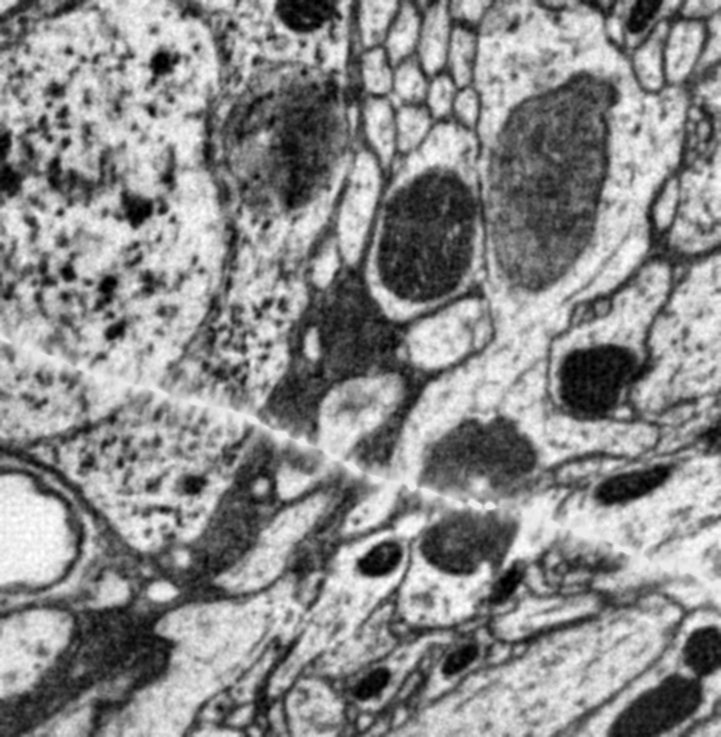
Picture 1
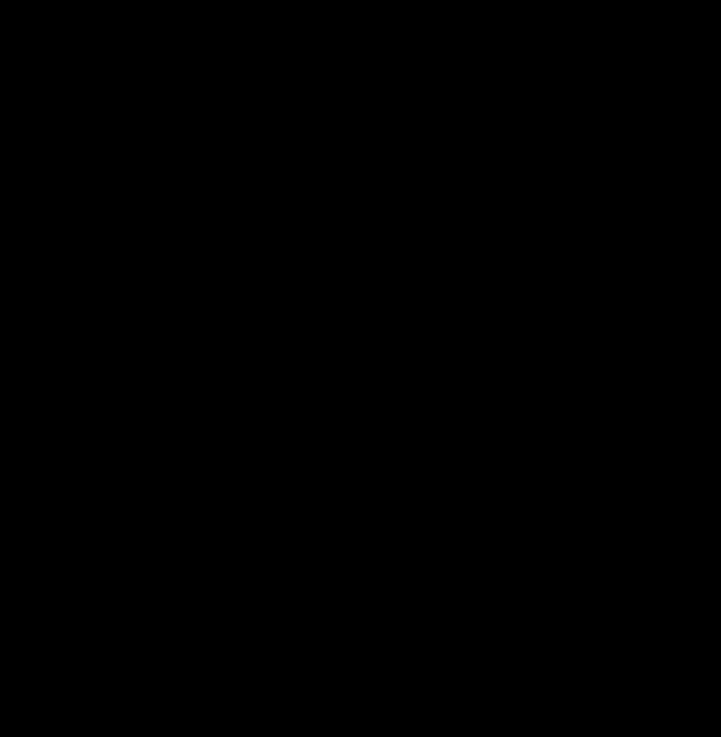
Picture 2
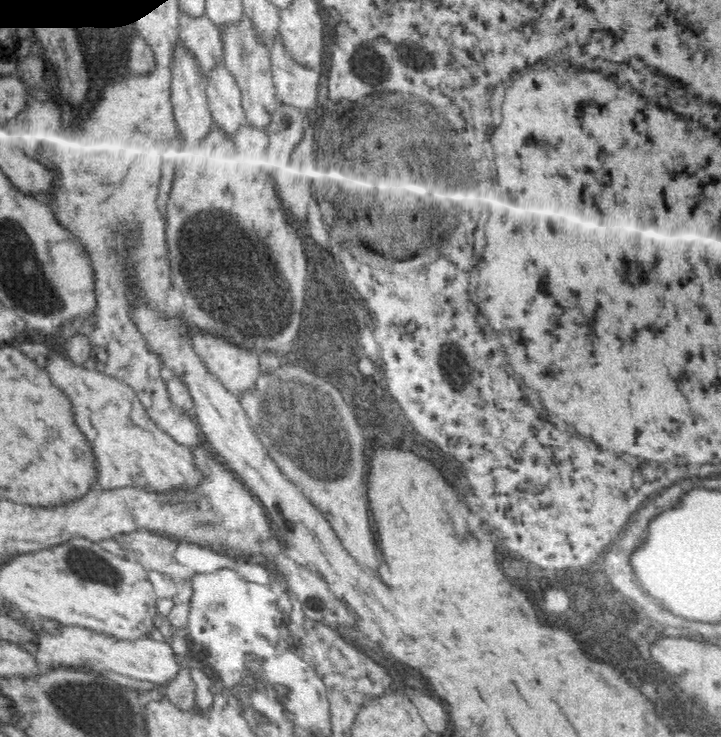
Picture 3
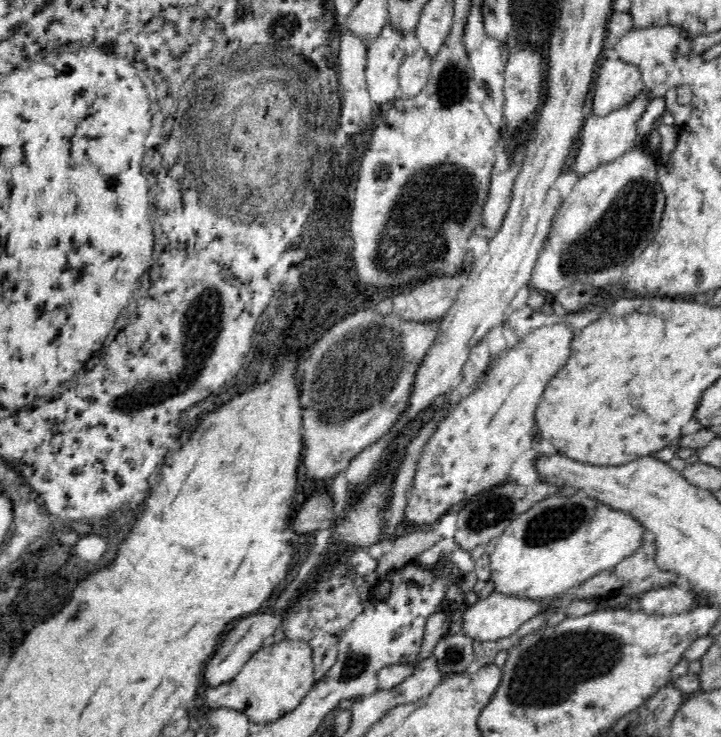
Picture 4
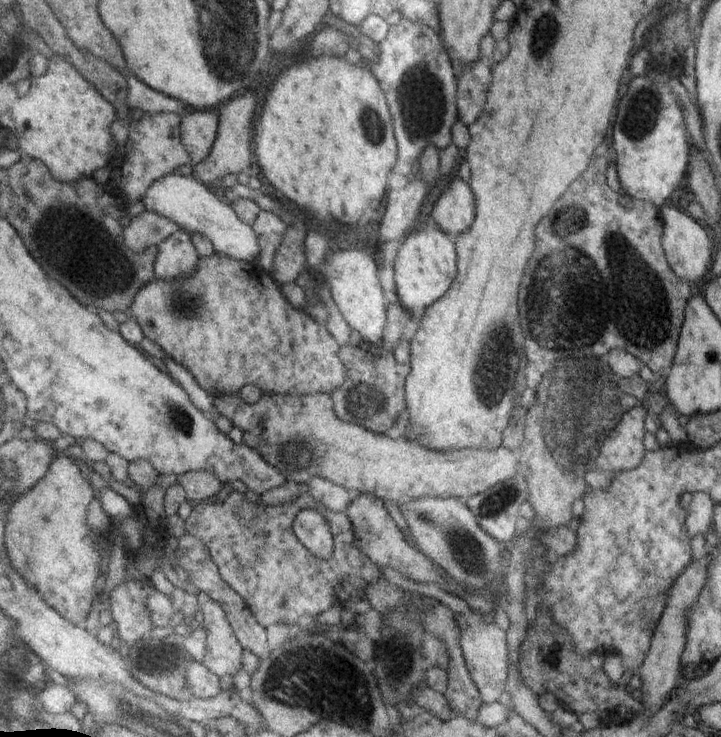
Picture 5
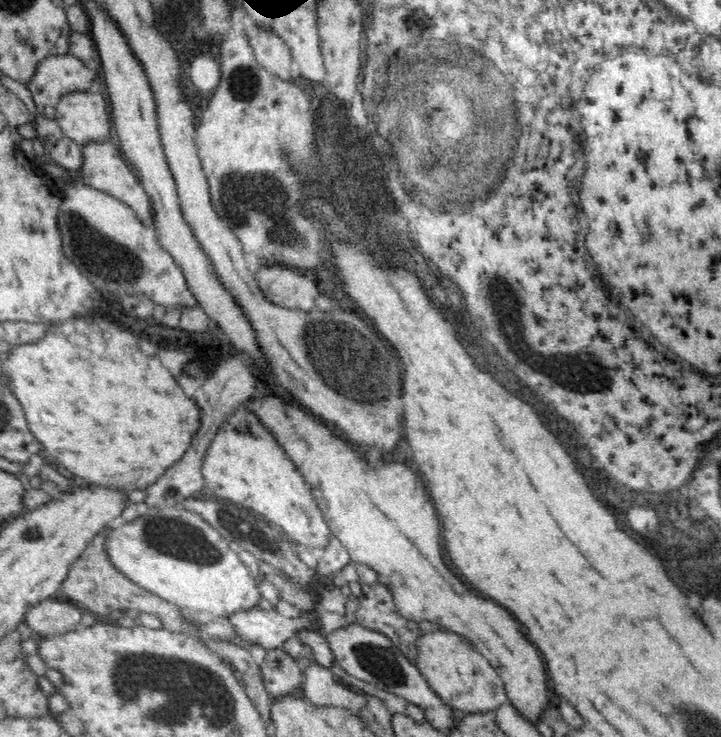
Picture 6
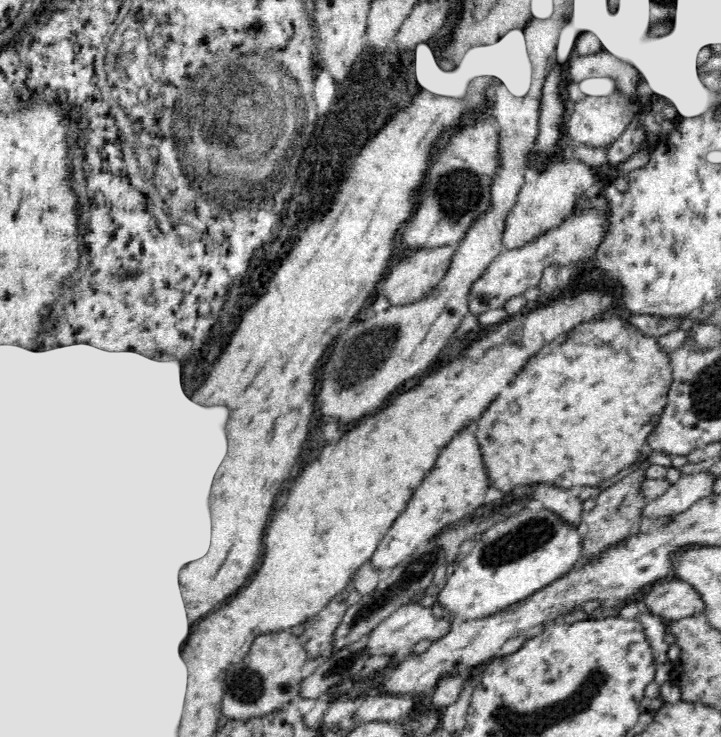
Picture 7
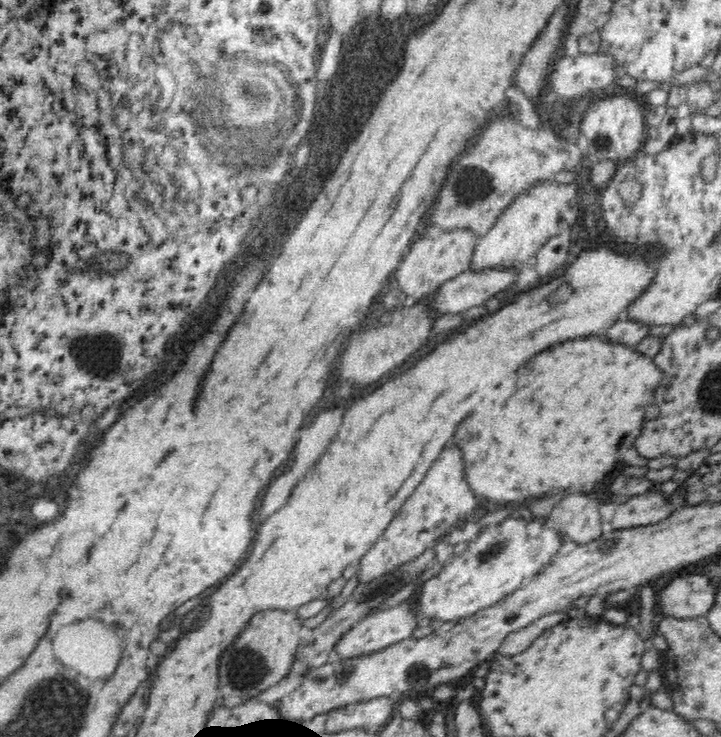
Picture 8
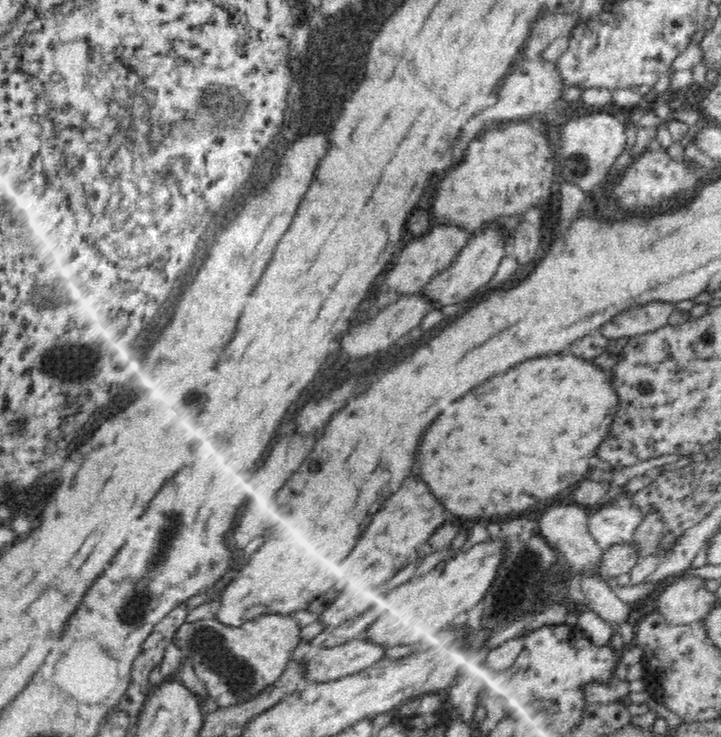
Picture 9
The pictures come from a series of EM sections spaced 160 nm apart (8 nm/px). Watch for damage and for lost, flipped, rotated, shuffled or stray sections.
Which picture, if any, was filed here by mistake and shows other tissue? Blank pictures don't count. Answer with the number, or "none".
5

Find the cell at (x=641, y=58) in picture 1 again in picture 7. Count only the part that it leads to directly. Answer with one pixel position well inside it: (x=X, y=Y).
(x=599, y=119)

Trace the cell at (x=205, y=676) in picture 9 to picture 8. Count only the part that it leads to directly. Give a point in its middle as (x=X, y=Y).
(x=262, y=656)

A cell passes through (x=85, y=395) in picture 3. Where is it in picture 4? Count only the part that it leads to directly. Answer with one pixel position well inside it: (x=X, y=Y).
(x=481, y=438)

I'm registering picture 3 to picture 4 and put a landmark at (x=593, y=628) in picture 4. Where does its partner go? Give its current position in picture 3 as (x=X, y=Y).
(x=75, y=680)

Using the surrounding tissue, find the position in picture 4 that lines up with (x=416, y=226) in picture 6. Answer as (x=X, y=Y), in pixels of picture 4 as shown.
(x=283, y=232)

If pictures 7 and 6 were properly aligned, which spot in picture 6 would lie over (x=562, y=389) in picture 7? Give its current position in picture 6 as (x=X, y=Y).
(x=147, y=400)

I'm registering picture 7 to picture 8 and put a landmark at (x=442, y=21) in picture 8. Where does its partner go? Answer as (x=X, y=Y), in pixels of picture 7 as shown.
(x=428, y=30)

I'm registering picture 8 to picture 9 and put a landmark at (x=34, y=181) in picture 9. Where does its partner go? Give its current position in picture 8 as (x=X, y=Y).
(x=51, y=170)

